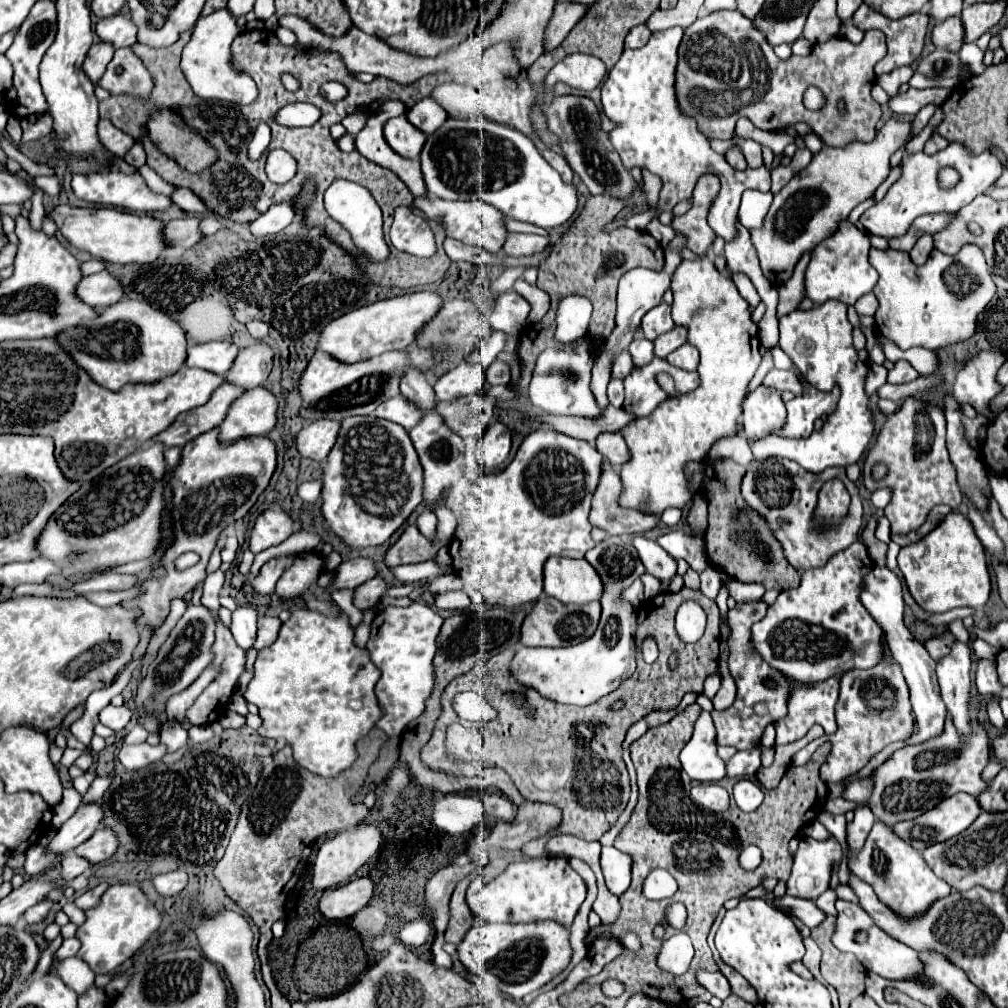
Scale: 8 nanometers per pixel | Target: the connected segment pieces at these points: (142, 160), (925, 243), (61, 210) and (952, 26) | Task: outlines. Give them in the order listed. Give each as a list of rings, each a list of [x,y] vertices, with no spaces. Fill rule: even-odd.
[[[139,140],[135,141],[135,144],[126,154],[124,160],[136,168],[142,167],[146,163],[145,150],[143,144],[141,144]]]
[[[925,234],[925,236],[921,236],[921,238],[915,242],[915,246],[913,246],[913,250],[909,252],[909,256],[911,256],[911,260],[913,260],[915,264],[923,264],[923,262],[927,260],[927,256],[929,256],[931,250],[933,250],[933,238],[931,238],[929,234]]]
[[[59,204],[47,214],[47,218],[53,218],[61,236],[71,246],[89,252],[91,256],[101,258],[105,262],[151,264],[165,250],[161,234],[163,222],[151,216],[137,216],[117,208],[75,208],[69,204]]]
[[[953,16],[933,26],[931,30],[931,42],[935,48],[943,48],[949,52],[957,52],[963,46],[963,30],[961,30],[961,18]]]

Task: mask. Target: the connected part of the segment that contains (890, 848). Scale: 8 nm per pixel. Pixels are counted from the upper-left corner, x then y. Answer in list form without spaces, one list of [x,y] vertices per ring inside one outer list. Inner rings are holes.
[[[883,822],[873,824],[863,850],[857,856],[847,854],[847,860],[849,860],[849,870],[853,874],[857,874],[861,880],[865,880],[867,884],[871,884],[877,898],[899,916],[903,916],[903,914],[907,918],[921,916],[929,910],[929,906],[933,902],[949,896],[949,892],[951,892],[951,886],[947,882],[943,882],[941,878],[937,878],[927,868],[921,852],[911,848],[909,844],[905,844],[903,840],[899,840],[899,836],[895,836],[893,830],[889,826],[885,826]]]

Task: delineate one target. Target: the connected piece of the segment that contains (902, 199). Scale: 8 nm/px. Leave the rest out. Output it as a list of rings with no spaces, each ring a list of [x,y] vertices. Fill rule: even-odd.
[[[951,142],[945,150],[933,154],[933,156],[927,156],[925,152],[917,152],[911,156],[905,154],[901,164],[903,164],[901,178],[887,190],[887,194],[881,202],[877,202],[873,208],[865,210],[861,216],[861,222],[863,222],[865,230],[869,230],[869,234],[877,234],[887,240],[893,236],[903,236],[909,230],[909,224],[917,216],[935,214],[935,212],[957,212],[959,208],[969,204],[975,196],[985,194],[1003,172],[1003,166],[995,154],[991,154],[991,152],[971,154],[965,150],[965,146],[961,142]],[[945,166],[951,166],[951,168],[959,170],[959,174],[961,174],[959,184],[951,190],[943,190],[937,184],[937,172]]]

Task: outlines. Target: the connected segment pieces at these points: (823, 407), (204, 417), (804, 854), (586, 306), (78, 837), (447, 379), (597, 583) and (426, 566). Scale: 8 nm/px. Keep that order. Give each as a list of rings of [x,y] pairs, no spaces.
[[[798,369],[797,376],[803,382],[805,392],[803,392],[803,396],[787,402],[787,424],[781,432],[775,432],[777,436],[807,438],[813,432],[815,420],[825,414],[831,414],[837,406],[837,400],[839,400],[837,386],[833,388],[833,392],[821,392],[821,390],[813,388]]]
[[[221,384],[209,398],[209,404],[203,404],[199,408],[191,408],[175,418],[175,422],[153,436],[153,442],[161,442],[165,446],[185,446],[189,440],[213,430],[221,416],[225,416],[225,408],[229,408],[229,400],[233,396],[239,396],[241,388],[233,388],[233,384]]]
[[[809,836],[801,838],[793,862],[793,872],[787,880],[787,894],[815,900],[829,888],[833,860],[841,862],[841,858],[841,846],[835,838],[825,842],[813,840]]]
[[[567,296],[560,301],[556,323],[555,337],[561,342],[573,342],[587,334],[587,324],[592,314],[592,304],[584,296]]]
[[[83,804],[77,812],[57,830],[55,838],[49,842],[47,850],[55,856],[69,854],[75,846],[85,842],[93,830],[101,824],[101,804]]]
[[[463,362],[445,376],[441,376],[433,388],[439,400],[453,400],[457,396],[477,394],[485,384],[485,370],[481,364]]]
[[[551,556],[545,562],[545,594],[563,604],[587,604],[599,600],[603,582],[597,570],[585,560]]]
[[[433,560],[429,562],[421,562],[421,564],[407,564],[407,566],[393,566],[391,568],[393,576],[403,582],[403,584],[413,584],[413,582],[423,582],[429,580],[437,574],[443,574],[445,570],[441,566],[437,566]]]

